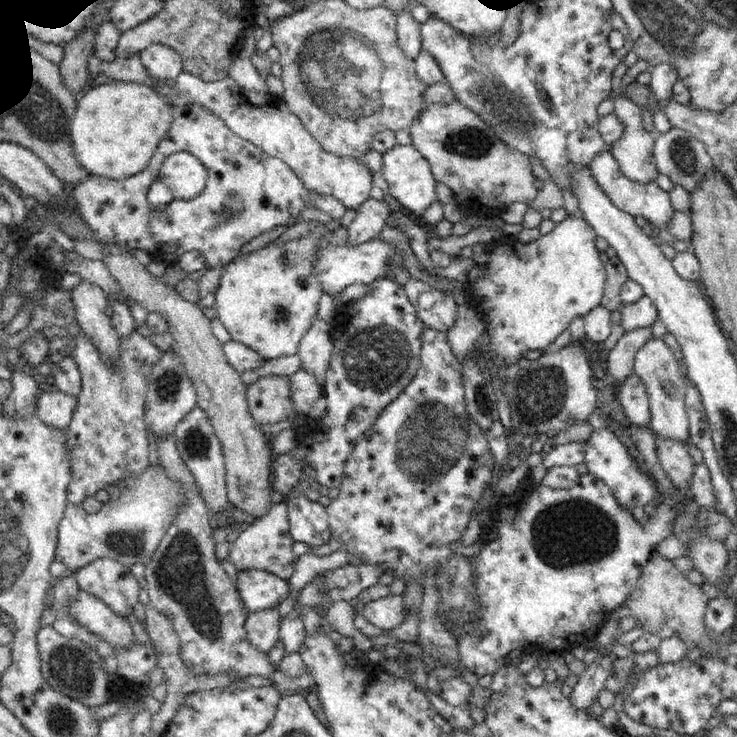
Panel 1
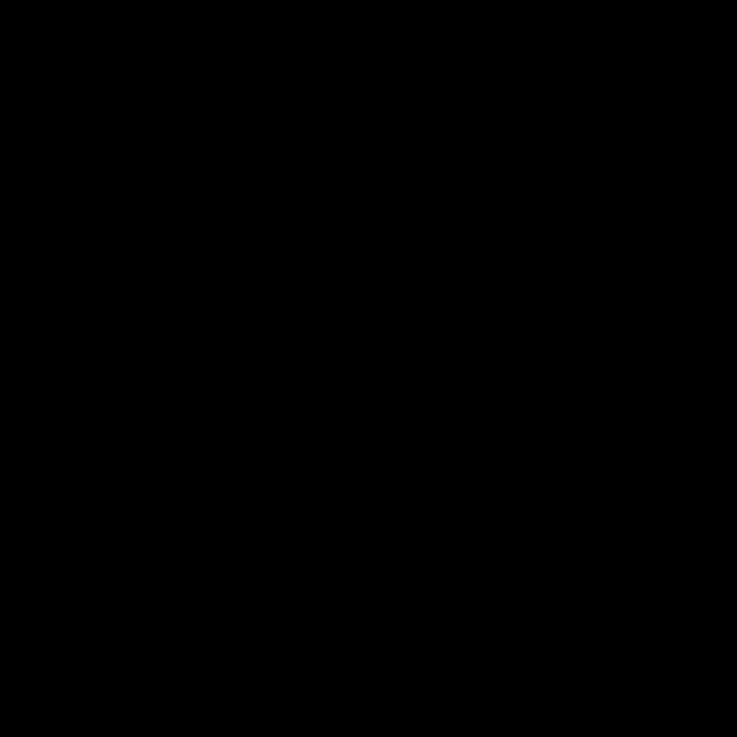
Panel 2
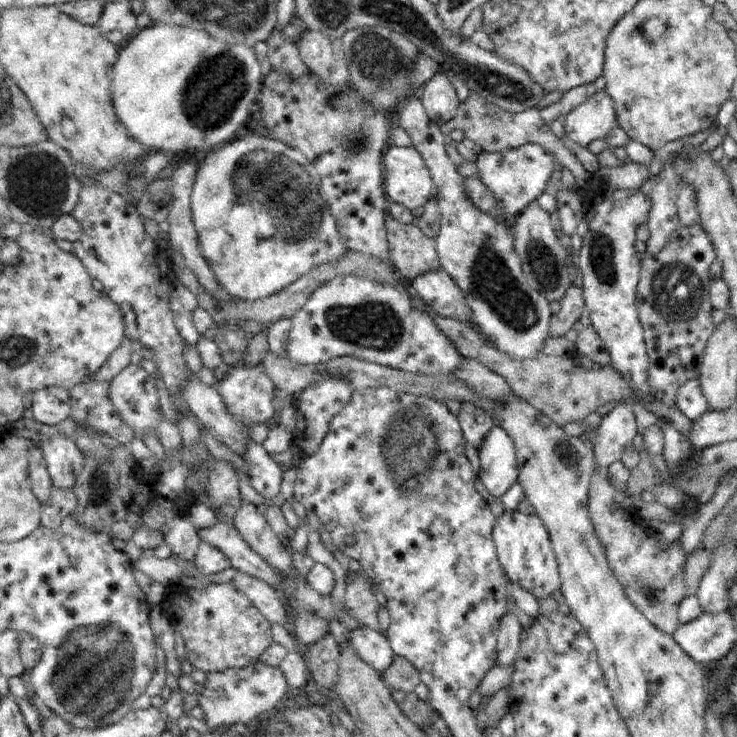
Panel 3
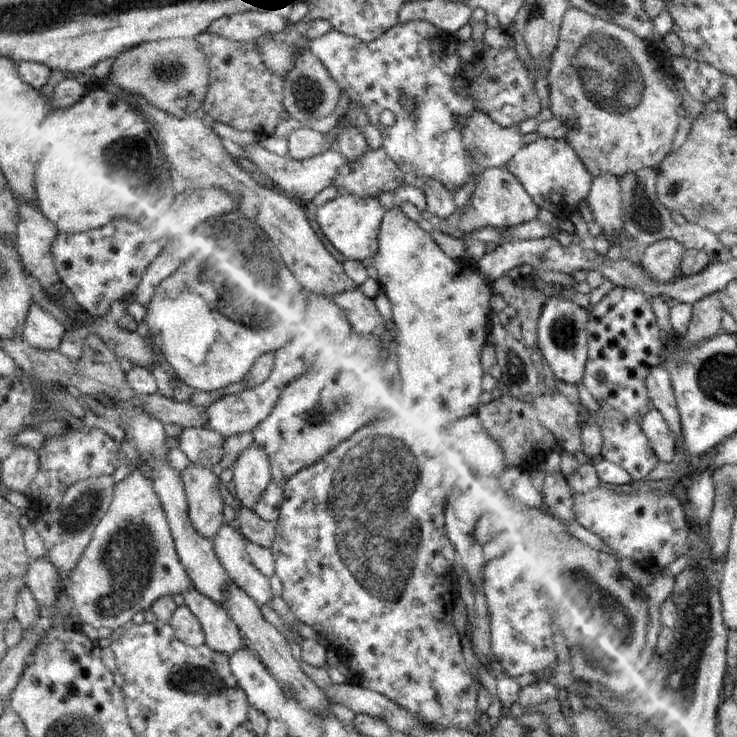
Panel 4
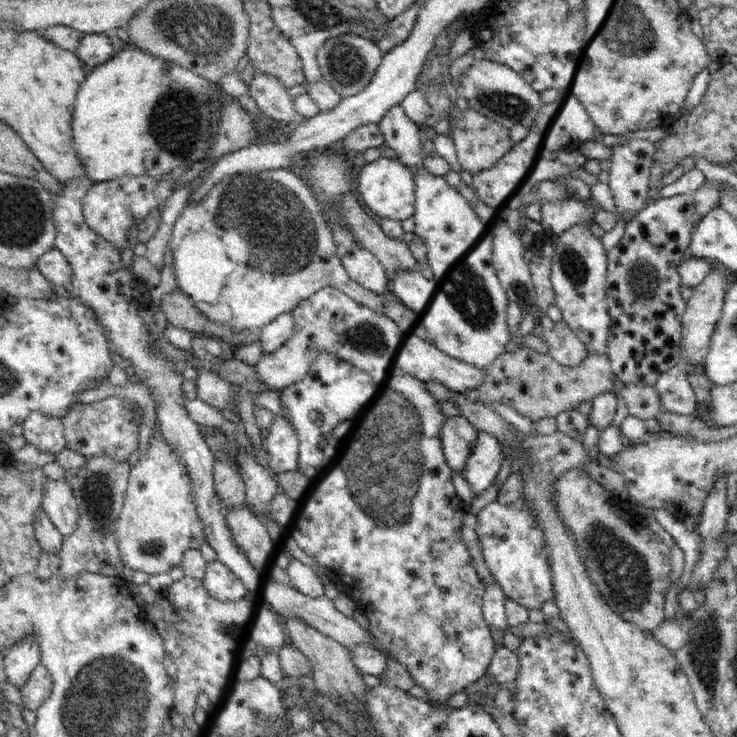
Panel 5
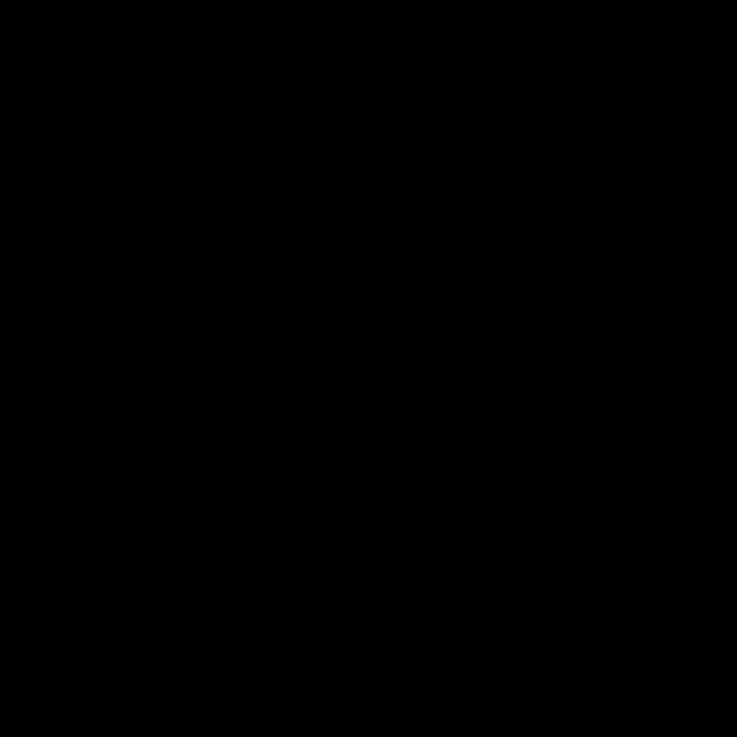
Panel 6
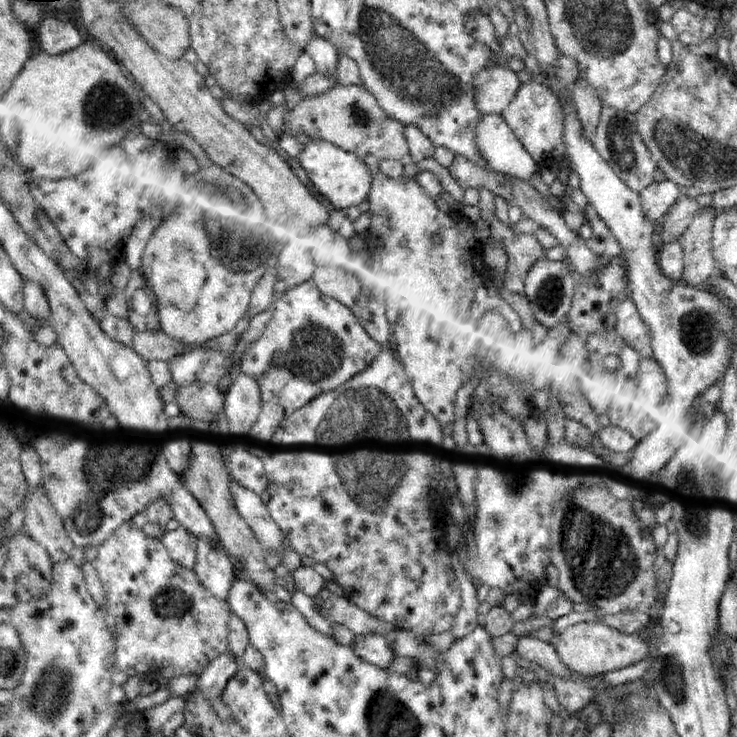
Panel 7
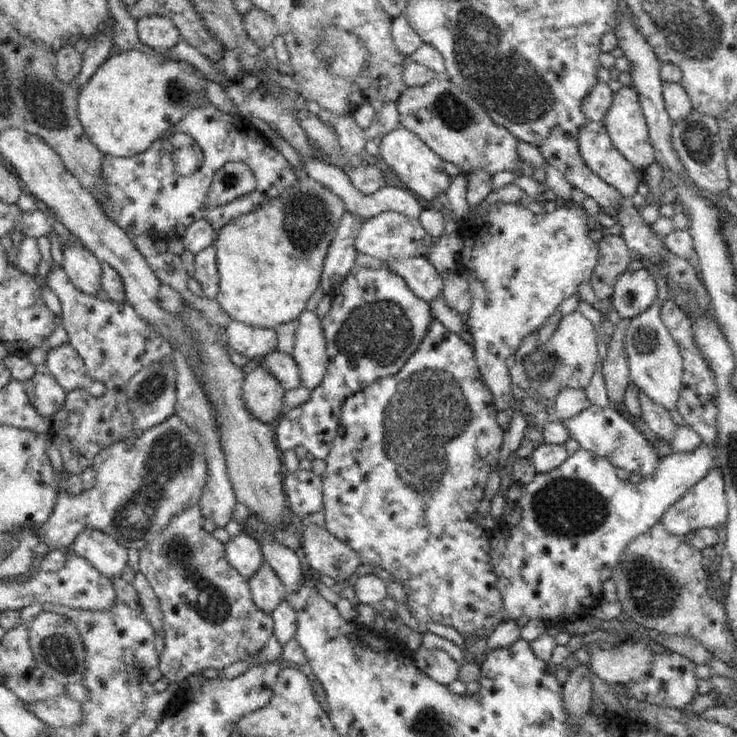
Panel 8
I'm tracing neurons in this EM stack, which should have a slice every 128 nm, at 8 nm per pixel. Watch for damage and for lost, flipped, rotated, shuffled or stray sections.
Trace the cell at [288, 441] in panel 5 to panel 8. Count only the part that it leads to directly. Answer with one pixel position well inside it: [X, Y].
[311, 353]

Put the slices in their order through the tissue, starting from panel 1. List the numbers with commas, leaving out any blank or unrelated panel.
1, 8, 7, 4, 5, 3

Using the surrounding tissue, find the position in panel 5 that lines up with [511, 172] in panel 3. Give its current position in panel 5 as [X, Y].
[499, 184]

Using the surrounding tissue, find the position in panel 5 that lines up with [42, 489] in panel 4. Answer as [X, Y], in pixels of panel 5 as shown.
[64, 438]

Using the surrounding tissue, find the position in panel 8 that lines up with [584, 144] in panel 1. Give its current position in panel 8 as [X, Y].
[580, 121]

